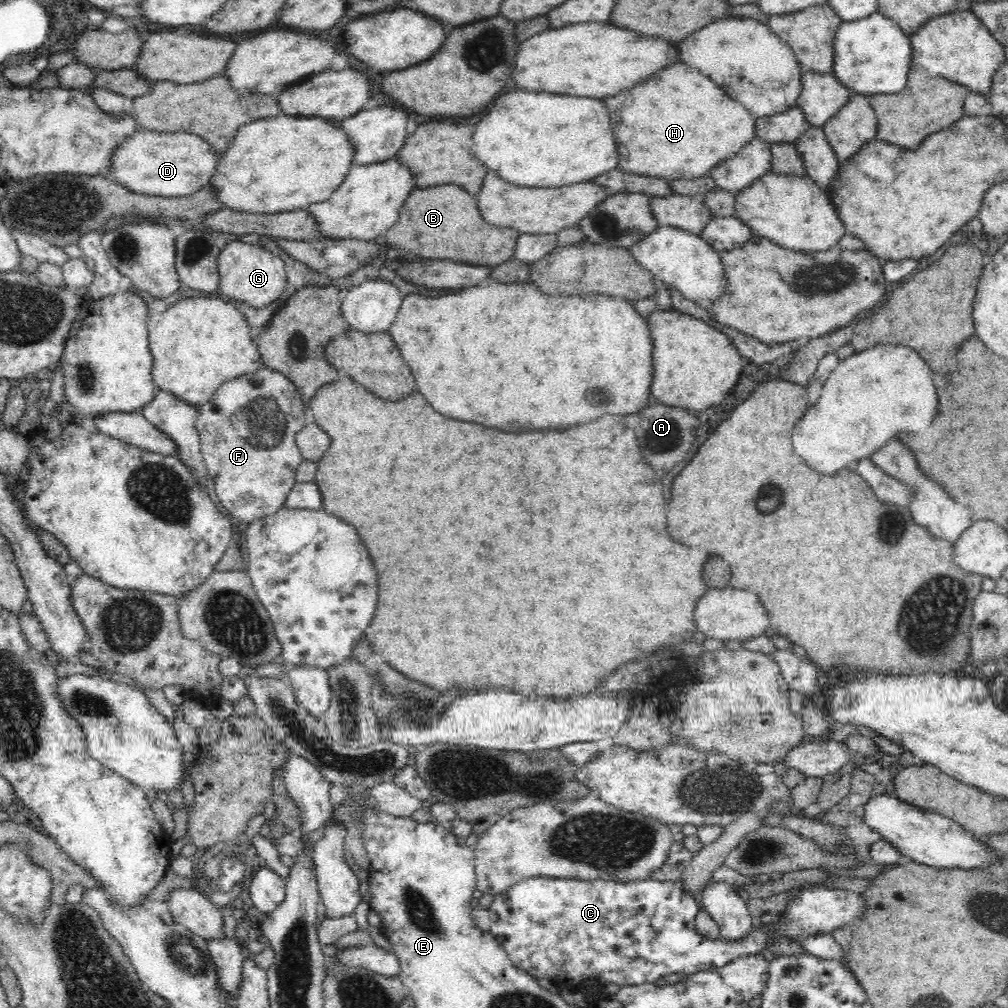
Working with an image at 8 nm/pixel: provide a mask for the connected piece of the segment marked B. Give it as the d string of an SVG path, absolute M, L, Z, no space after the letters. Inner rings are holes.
M450 184L412 190L404 206L400 208L398 222L386 232L388 244L406 248L416 256L434 260L454 260L476 266L498 266L500 262L512 258L516 238L518 232L512 228L502 230L486 224L478 214L474 196L464 192L460 186ZM504 236L508 236L506 240L510 242L510 246L500 246L504 242Z

